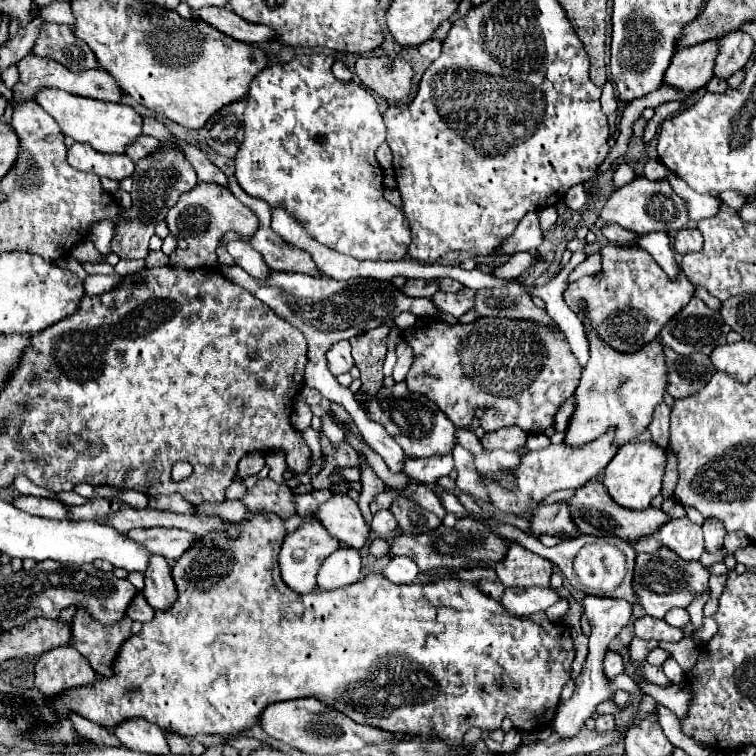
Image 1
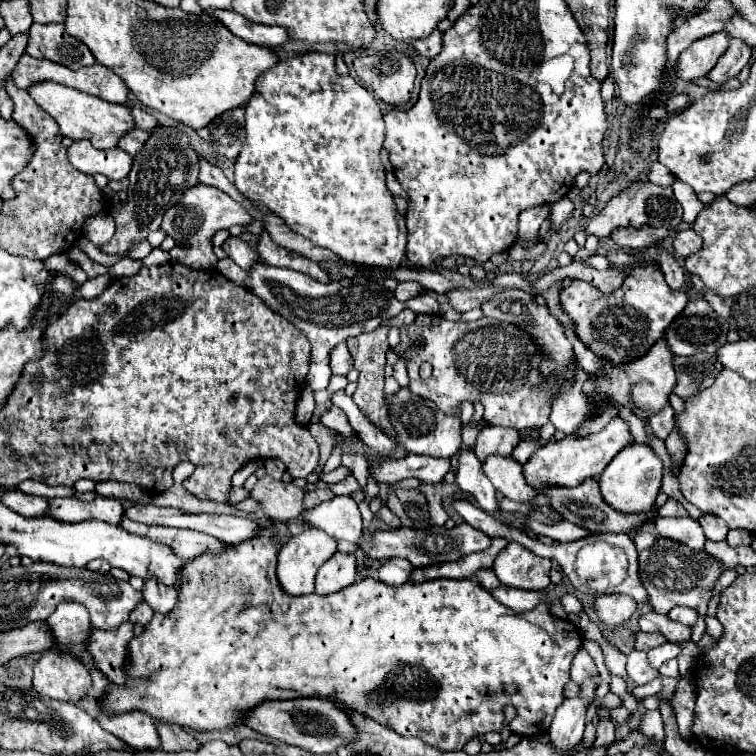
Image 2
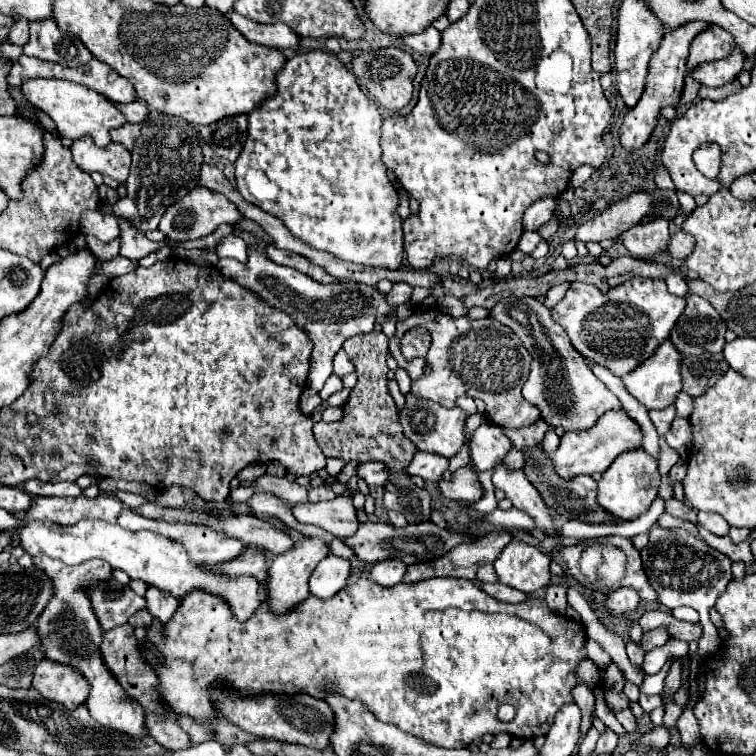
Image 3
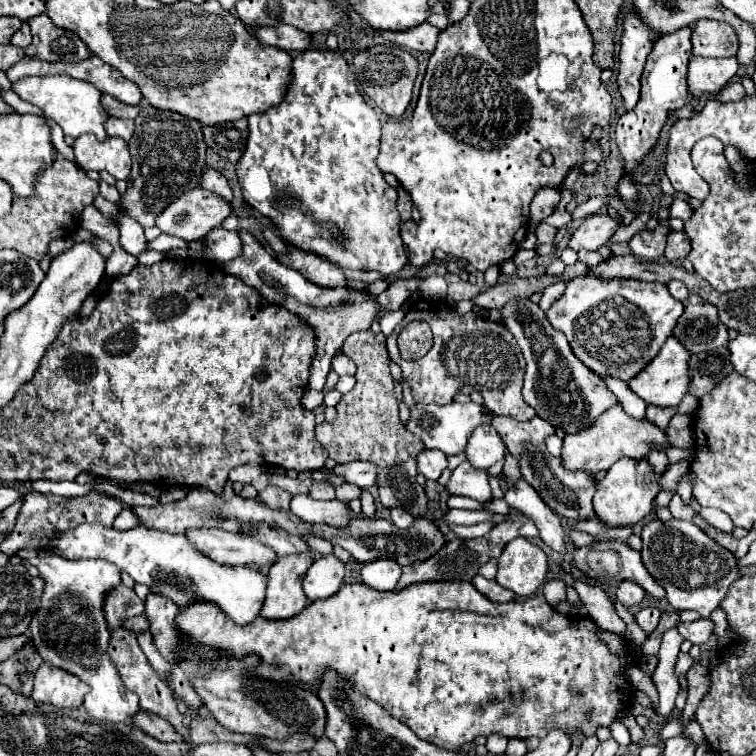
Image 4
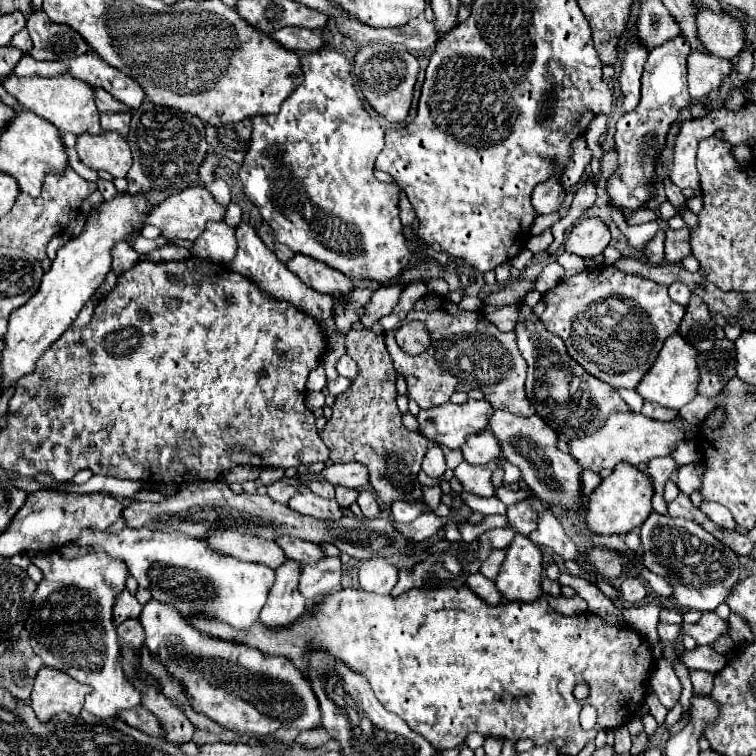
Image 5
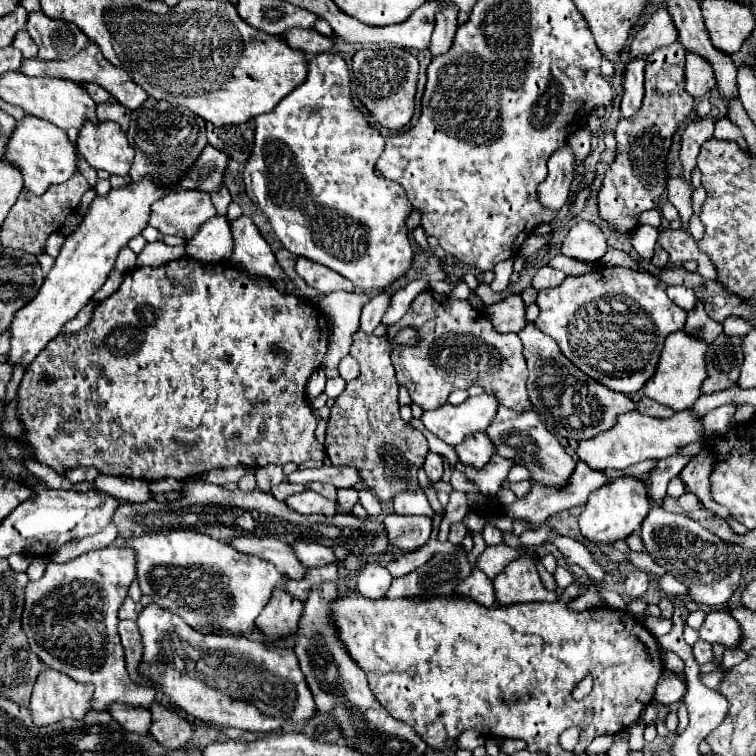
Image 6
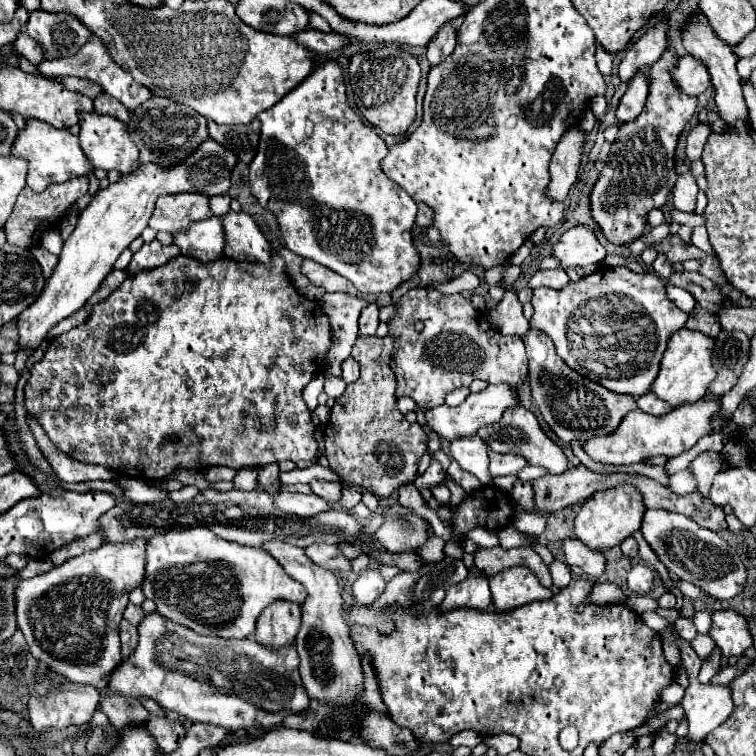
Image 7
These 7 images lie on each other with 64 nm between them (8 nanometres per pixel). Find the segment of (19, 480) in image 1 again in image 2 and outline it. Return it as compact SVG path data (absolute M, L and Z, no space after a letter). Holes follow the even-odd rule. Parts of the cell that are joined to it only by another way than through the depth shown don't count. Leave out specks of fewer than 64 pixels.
M24 480L18 484L18 490L24 494L32 496L42 496L42 498L60 498L60 496L72 496L74 488L52 488L48 484L40 484L36 480Z

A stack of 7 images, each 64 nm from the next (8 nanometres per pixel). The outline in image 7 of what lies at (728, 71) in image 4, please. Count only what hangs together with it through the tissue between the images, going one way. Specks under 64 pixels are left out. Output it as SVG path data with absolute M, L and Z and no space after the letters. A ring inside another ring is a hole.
M684 54L678 60L678 66L674 68L674 80L688 96L700 96L712 84L706 66L690 54Z

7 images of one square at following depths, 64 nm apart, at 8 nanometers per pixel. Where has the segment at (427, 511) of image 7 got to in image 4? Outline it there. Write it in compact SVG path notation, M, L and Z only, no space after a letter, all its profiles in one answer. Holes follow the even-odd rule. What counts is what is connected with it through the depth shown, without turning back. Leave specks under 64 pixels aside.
M392 508L390 510L390 520L398 526L398 528L408 528L412 524L412 516L408 516L408 512L404 512L402 508Z

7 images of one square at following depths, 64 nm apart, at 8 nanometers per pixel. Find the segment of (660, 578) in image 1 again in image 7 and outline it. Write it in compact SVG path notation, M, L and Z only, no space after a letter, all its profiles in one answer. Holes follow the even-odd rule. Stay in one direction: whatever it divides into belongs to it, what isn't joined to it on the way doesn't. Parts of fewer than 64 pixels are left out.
M646 510L640 532L670 574L692 582L708 598L722 602L736 596L744 588L746 568L740 556L716 532L700 528L692 518L668 510Z

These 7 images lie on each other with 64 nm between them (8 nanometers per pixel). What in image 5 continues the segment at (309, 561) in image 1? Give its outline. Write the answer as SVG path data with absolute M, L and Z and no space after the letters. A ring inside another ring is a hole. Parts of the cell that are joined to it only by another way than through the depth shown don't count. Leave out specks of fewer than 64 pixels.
M284 560L276 570L276 582L270 588L268 600L260 612L260 620L266 626L288 626L296 622L306 612L306 600L298 590L298 580L302 574L302 562Z

